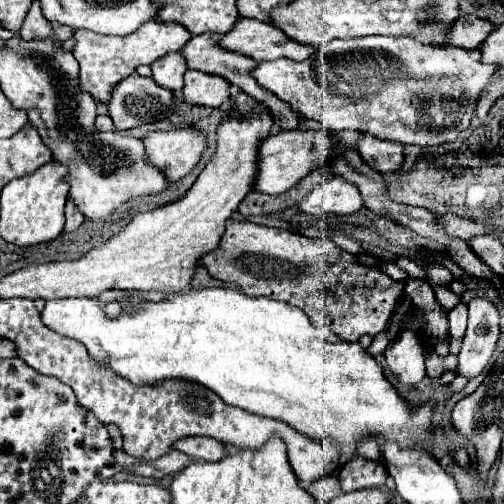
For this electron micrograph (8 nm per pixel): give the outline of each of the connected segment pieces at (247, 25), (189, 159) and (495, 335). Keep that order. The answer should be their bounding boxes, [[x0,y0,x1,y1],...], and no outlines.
[[218,18,314,62],[142,128,206,182],[456,296,500,378]]

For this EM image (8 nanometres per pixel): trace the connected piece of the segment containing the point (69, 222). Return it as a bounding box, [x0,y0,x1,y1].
[64,198,84,232]

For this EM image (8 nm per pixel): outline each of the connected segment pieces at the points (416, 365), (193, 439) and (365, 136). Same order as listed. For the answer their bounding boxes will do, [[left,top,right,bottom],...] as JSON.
[[384,330,426,384],[174,436,226,460],[356,132,404,172]]

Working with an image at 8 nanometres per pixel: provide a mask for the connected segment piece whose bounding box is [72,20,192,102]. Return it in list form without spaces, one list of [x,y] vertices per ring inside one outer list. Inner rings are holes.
[[[148,20],[130,36],[104,36],[104,34],[96,34],[92,30],[76,30],[74,32],[76,44],[72,48],[72,54],[80,64],[82,88],[86,92],[90,92],[96,100],[104,102],[104,100],[108,100],[112,86],[116,82],[120,82],[120,78],[134,74],[136,66],[152,64],[154,60],[162,58],[164,54],[180,50],[190,38],[192,38],[192,34],[180,24],[162,24],[156,20]]]

